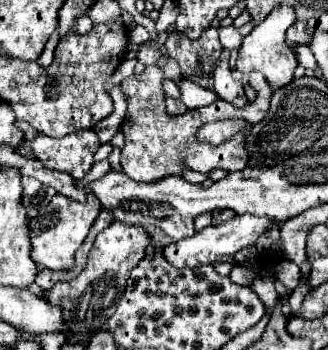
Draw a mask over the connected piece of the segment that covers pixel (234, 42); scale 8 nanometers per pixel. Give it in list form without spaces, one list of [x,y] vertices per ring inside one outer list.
[[[234,25],[230,27],[222,27],[220,29],[220,43],[224,49],[232,51],[232,49],[238,49],[240,43],[242,43],[242,35],[238,33],[238,29]]]

